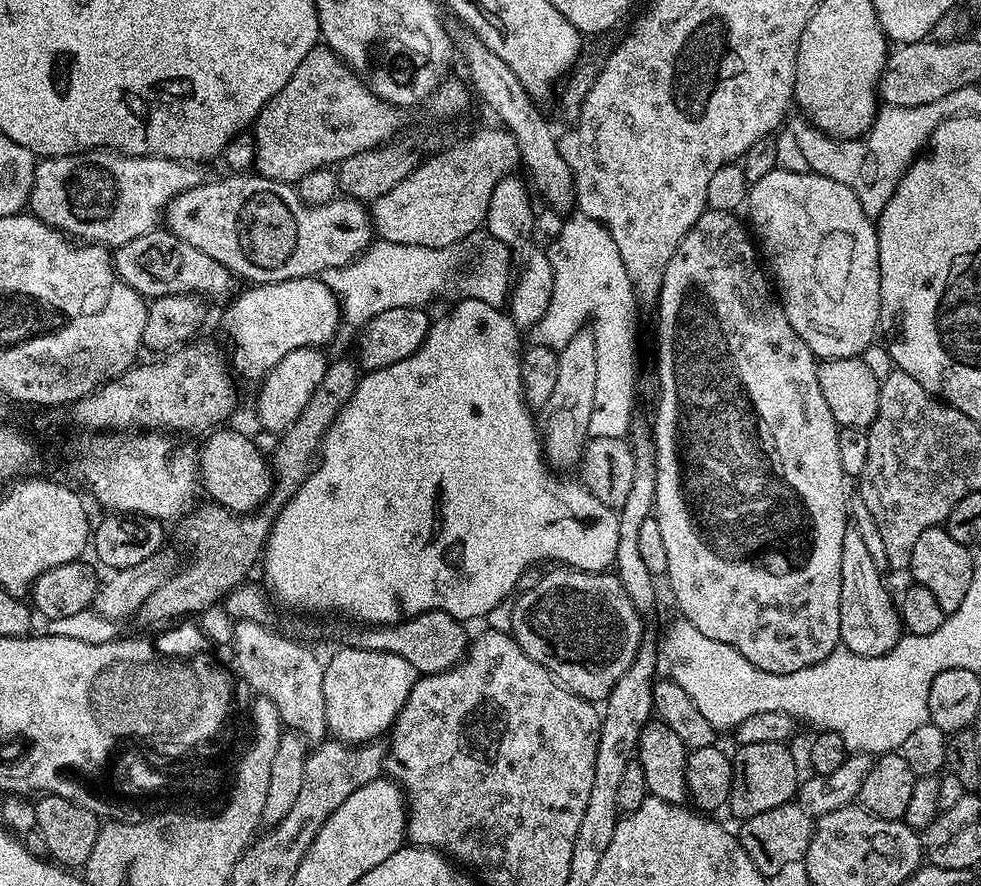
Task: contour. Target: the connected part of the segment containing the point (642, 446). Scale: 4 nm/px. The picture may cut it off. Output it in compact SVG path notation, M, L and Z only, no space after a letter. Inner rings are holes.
M633 431L630 436L632 443L632 454L634 456L634 482L630 495L626 498L626 506L618 510L620 521L618 522L618 554L614 565L614 575L622 582L622 588L634 602L636 609L642 614L656 604L656 584L657 577L653 576L650 570L646 570L646 562L642 559L642 554L638 551L638 533L642 527L642 522L653 515L656 507L656 446L651 435L644 432Z

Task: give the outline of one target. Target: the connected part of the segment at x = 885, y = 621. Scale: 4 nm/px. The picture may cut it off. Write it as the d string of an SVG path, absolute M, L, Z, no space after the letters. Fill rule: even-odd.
M849 526L846 538L842 538L842 594L840 595L840 644L859 656L881 656L890 651L900 640L902 625L894 596L888 593L884 585L882 569L874 564L862 542L858 530Z

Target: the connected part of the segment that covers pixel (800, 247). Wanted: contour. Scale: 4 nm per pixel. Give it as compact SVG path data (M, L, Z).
M778 166L770 174L766 174L766 178L758 178L758 182L750 185L748 190L746 201L748 216L746 215L746 220L758 241L763 263L774 281L774 288L778 293L780 303L784 306L786 318L790 318L790 326L794 326L794 330L800 335L802 342L806 342L806 346L812 351L813 357L826 361L860 356L867 350L869 344L877 339L880 326L880 263L878 262L876 225L873 217L868 216L866 210L862 210L862 202L858 202L854 190L850 186L842 186L842 182L834 182L834 178L820 176L811 170L803 171L787 172L784 166Z

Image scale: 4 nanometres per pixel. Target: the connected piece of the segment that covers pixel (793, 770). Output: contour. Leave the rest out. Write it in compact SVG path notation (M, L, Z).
M754 742L742 744L731 753L732 785L727 811L732 811L739 818L762 814L762 810L774 810L774 806L793 803L802 783L800 768L792 757L787 743Z

